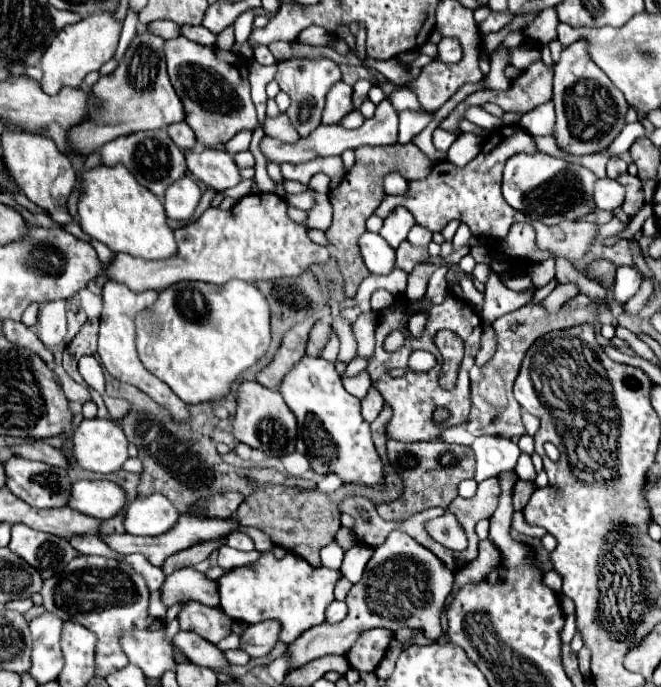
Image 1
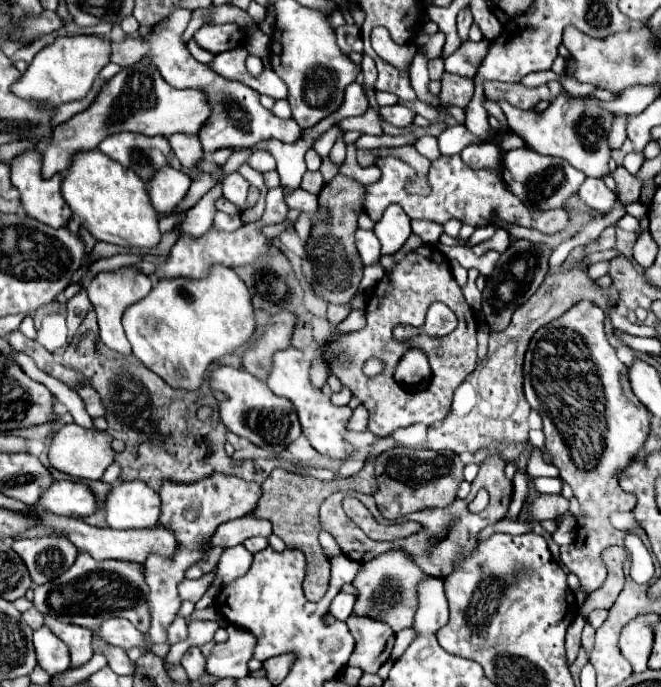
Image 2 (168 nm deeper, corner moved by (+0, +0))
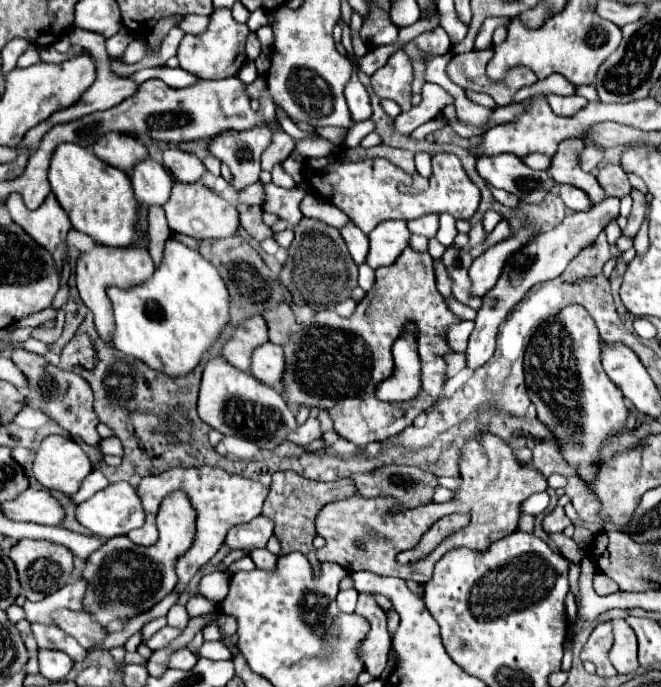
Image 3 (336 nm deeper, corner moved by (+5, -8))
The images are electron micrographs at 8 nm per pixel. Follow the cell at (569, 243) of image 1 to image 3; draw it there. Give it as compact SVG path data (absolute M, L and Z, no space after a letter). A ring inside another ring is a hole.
M438 153L432 157L432 177L430 187L422 193L400 193L398 183L410 188L410 175L386 159L362 159L362 161L346 161L342 155L326 155L326 157L310 157L304 161L304 181L310 191L330 201L338 209L342 209L354 223L370 233L378 223L386 219L418 219L426 213L450 213L454 219L470 219L480 203L480 191L474 183L464 183L464 167L454 153Z

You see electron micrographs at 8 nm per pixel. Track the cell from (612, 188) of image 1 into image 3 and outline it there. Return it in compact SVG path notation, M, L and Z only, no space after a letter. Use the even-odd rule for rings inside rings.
M560 185L560 199L572 211L588 211L590 209L590 199L586 193L582 193L582 189L576 189L570 185Z

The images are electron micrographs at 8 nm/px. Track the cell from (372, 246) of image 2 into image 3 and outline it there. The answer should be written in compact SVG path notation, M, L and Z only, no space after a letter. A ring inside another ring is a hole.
M348 221L340 229L340 235L346 241L348 251L350 251L352 259L354 259L354 263L362 265L366 261L366 255L368 255L368 237L354 225L354 221Z

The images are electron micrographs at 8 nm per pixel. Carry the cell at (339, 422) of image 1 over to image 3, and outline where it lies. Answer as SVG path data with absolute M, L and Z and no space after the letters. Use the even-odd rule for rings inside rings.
M264 343L262 347L256 347L254 349L254 355L252 355L252 365L250 365L250 371L252 375L274 387L276 391L280 391L280 381L282 381L282 373L284 373L284 353L282 353L282 347L274 345L274 343Z

